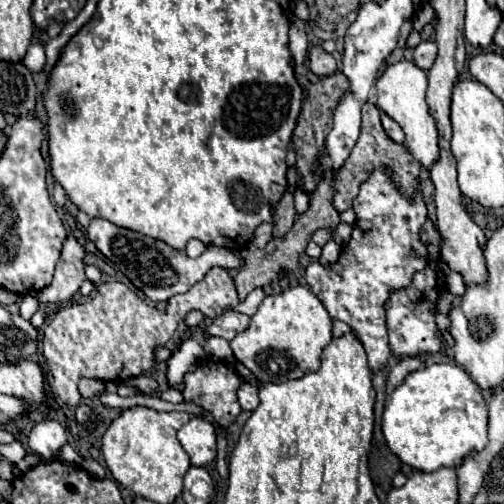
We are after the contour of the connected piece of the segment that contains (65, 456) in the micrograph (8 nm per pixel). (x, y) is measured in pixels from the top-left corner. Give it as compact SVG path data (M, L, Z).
M69 445L63 447L63 451L61 451L61 461L65 461L67 465L77 465L77 467L83 465L83 457L81 457L79 453L75 453Z

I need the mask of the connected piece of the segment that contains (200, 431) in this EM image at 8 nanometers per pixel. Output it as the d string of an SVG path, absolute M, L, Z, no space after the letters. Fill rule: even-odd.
M193 417L177 431L177 439L187 451L191 465L205 467L217 457L217 435L211 423Z

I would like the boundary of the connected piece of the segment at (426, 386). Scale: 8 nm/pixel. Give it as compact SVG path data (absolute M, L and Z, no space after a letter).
M435 363L413 371L399 387L395 387L383 413L383 435L389 449L403 463L413 469L431 473L439 467L459 467L473 449L481 451L487 445L487 413L487 403L479 385L461 367L451 363Z

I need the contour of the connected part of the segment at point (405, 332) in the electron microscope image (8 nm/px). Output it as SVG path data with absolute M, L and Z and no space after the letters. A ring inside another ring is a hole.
M429 263L423 271L415 273L413 283L385 303L387 311L387 329L389 329L389 343L395 355L419 355L419 353L437 353L443 349L441 339L437 337L439 329L435 325L435 301L439 291L445 287L443 279L437 273L435 263Z

